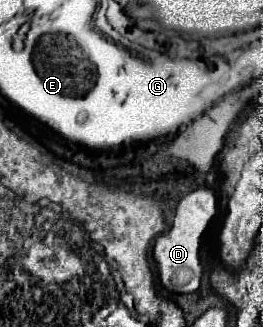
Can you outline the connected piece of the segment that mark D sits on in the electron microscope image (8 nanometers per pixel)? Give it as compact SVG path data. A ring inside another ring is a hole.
M195 189L179 201L171 229L161 233L153 247L153 257L155 257L157 269L159 269L159 281L167 291L193 293L199 289L201 275L203 275L203 265L199 259L201 257L199 255L201 235L205 233L205 229L207 229L209 221L215 217L215 213L217 213L215 193L209 189Z

